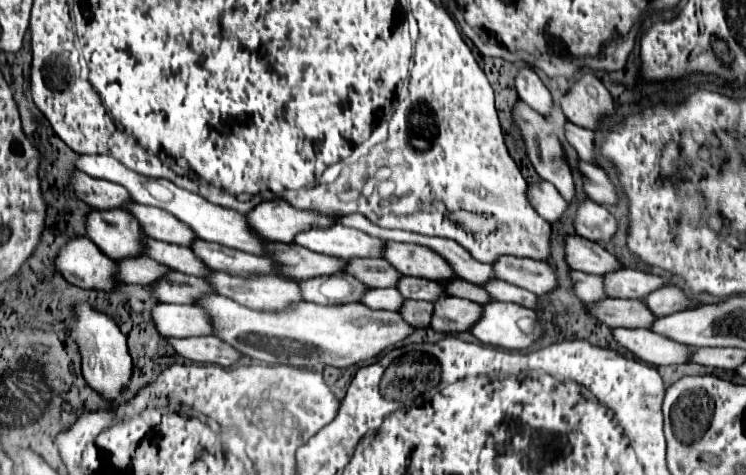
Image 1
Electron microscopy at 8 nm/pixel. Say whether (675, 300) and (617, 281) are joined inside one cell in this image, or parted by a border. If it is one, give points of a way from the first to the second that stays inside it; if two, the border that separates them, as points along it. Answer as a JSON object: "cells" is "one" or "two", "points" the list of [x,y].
{"cells":"two","points":[[640,300],[641,297],[645,297],[645,295],[649,295],[649,293],[655,292],[657,289],[663,288],[665,285],[671,284]]}

